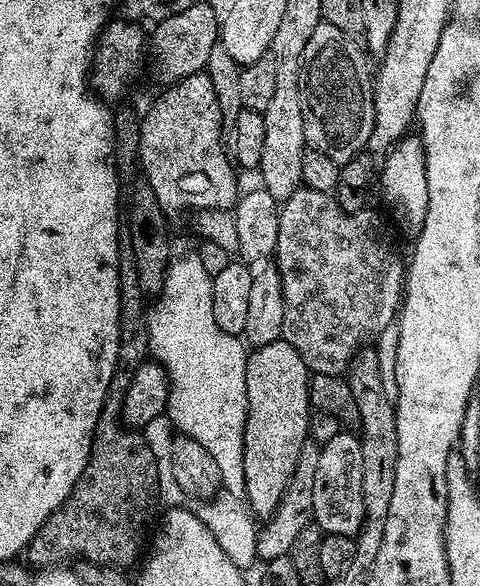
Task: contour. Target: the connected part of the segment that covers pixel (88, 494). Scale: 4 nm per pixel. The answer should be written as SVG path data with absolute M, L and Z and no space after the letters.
M128 232L119 235L119 355L117 369L109 384L97 426L93 446L83 475L69 492L69 498L43 523L27 550L33 567L57 567L72 557L94 561L97 567L129 565L143 553L147 534L159 513L157 484L159 475L155 456L140 432L126 427L121 419L125 396L133 382L133 373L150 356L147 301L141 292L139 271L133 258L133 241Z

